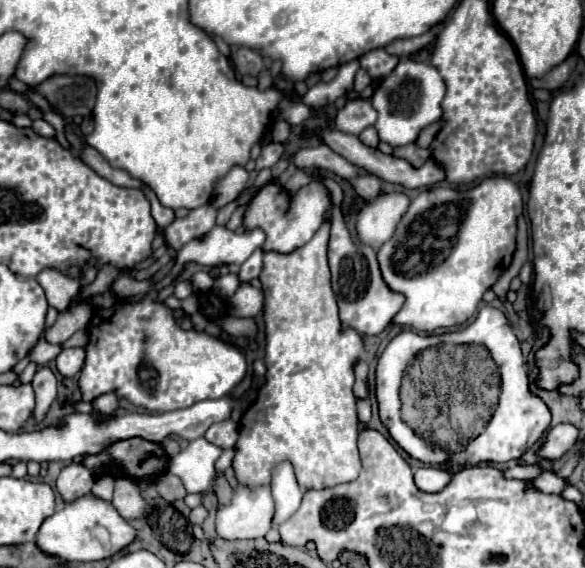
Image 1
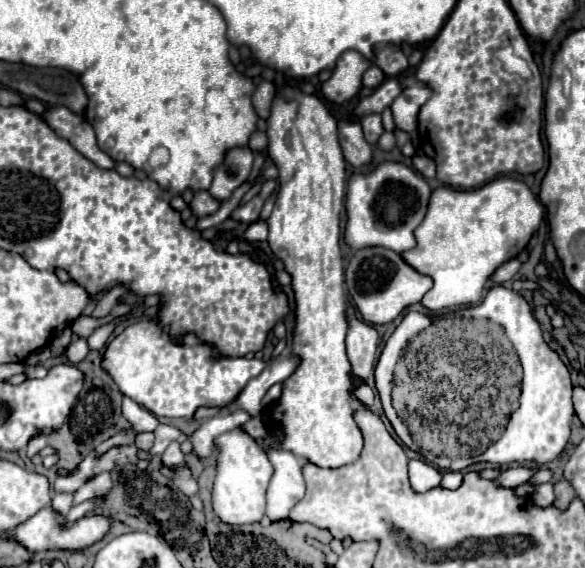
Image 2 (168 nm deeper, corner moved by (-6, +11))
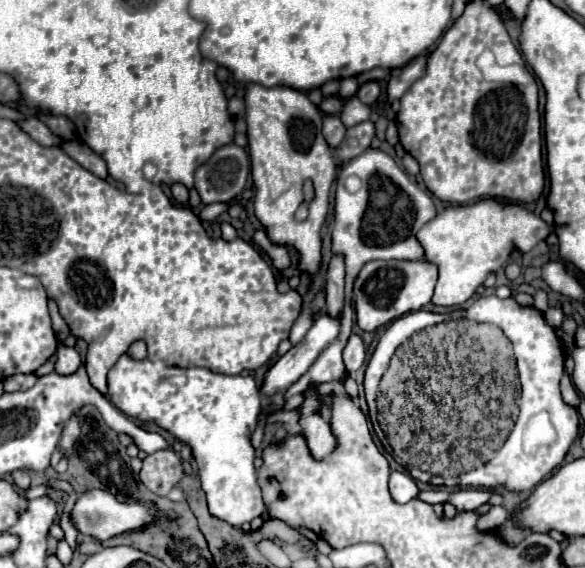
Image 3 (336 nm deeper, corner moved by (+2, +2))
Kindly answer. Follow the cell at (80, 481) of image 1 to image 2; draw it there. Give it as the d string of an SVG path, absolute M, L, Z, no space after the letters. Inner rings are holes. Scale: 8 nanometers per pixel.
M62 492L62 494L54 494L52 506L56 512L60 512L62 516L68 514L68 510L72 508L72 500L74 500L74 492Z

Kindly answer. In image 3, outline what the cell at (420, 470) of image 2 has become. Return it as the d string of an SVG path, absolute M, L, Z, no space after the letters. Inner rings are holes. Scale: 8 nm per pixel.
M392 471L390 473L388 489L390 489L392 499L396 503L408 503L408 501L412 501L418 495L416 481L408 473L400 473L400 471Z

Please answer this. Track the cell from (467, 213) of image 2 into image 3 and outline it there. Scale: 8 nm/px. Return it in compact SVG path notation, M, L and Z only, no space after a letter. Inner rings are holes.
M482 199L474 205L444 209L416 235L426 251L426 259L436 263L440 269L432 301L444 307L466 303L474 295L476 287L484 283L488 273L498 271L510 261L514 247L528 253L550 233L554 233L554 225L544 223L538 215L526 211L522 205L500 205L494 199Z

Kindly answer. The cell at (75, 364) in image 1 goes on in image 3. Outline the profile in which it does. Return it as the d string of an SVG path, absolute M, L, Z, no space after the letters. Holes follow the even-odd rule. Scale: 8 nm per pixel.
M66 345L58 347L56 363L54 363L54 371L58 375L72 375L80 365L82 365L82 359L74 347L66 347Z

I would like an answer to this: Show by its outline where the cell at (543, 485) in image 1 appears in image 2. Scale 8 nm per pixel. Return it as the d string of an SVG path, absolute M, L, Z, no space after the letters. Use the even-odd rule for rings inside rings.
M512 466L508 470L504 470L498 478L496 484L504 486L504 488L516 488L520 484L528 484L530 478L536 474L536 468L524 468L524 466Z

